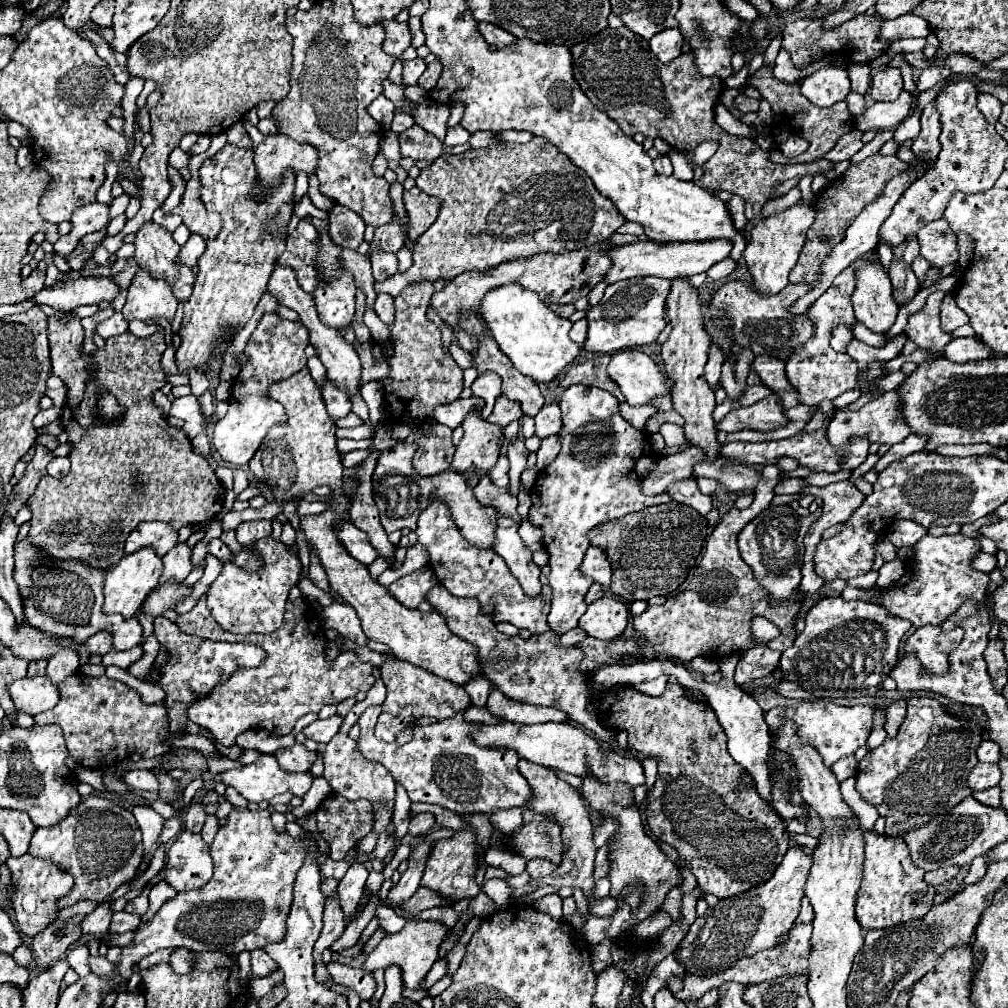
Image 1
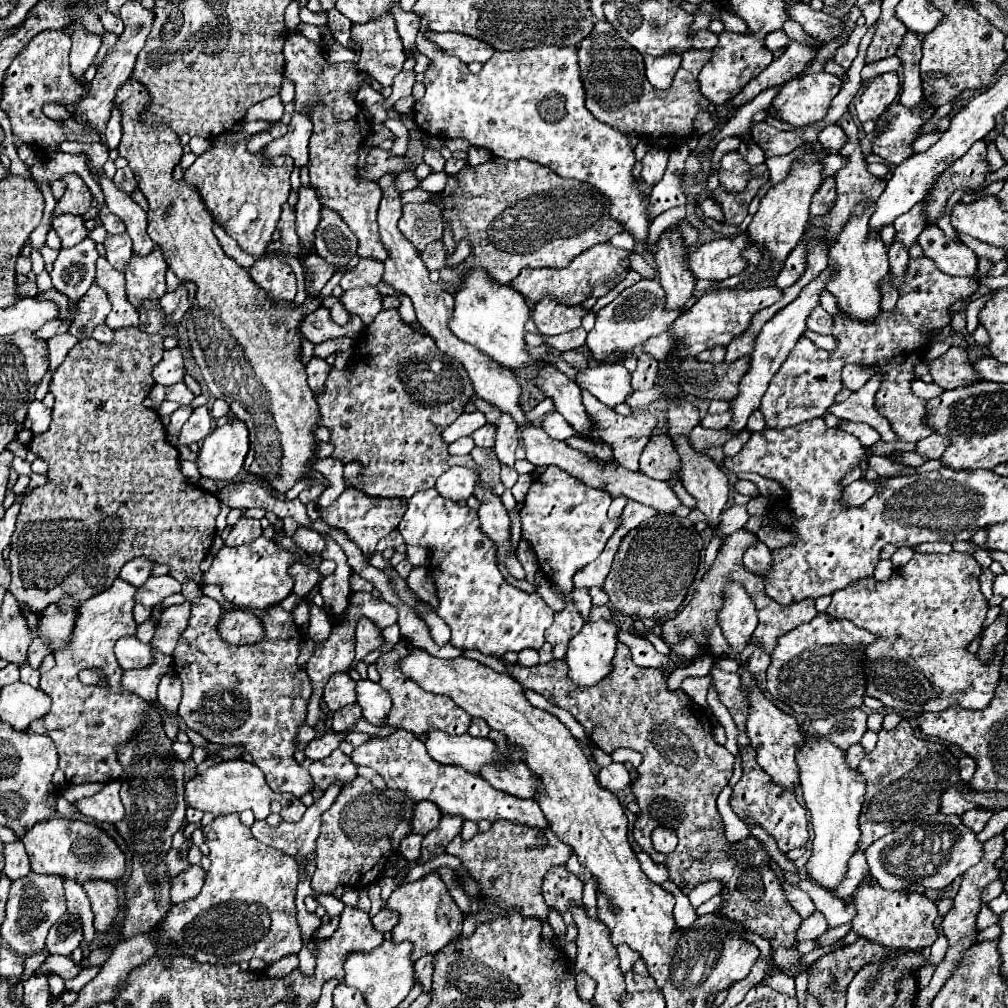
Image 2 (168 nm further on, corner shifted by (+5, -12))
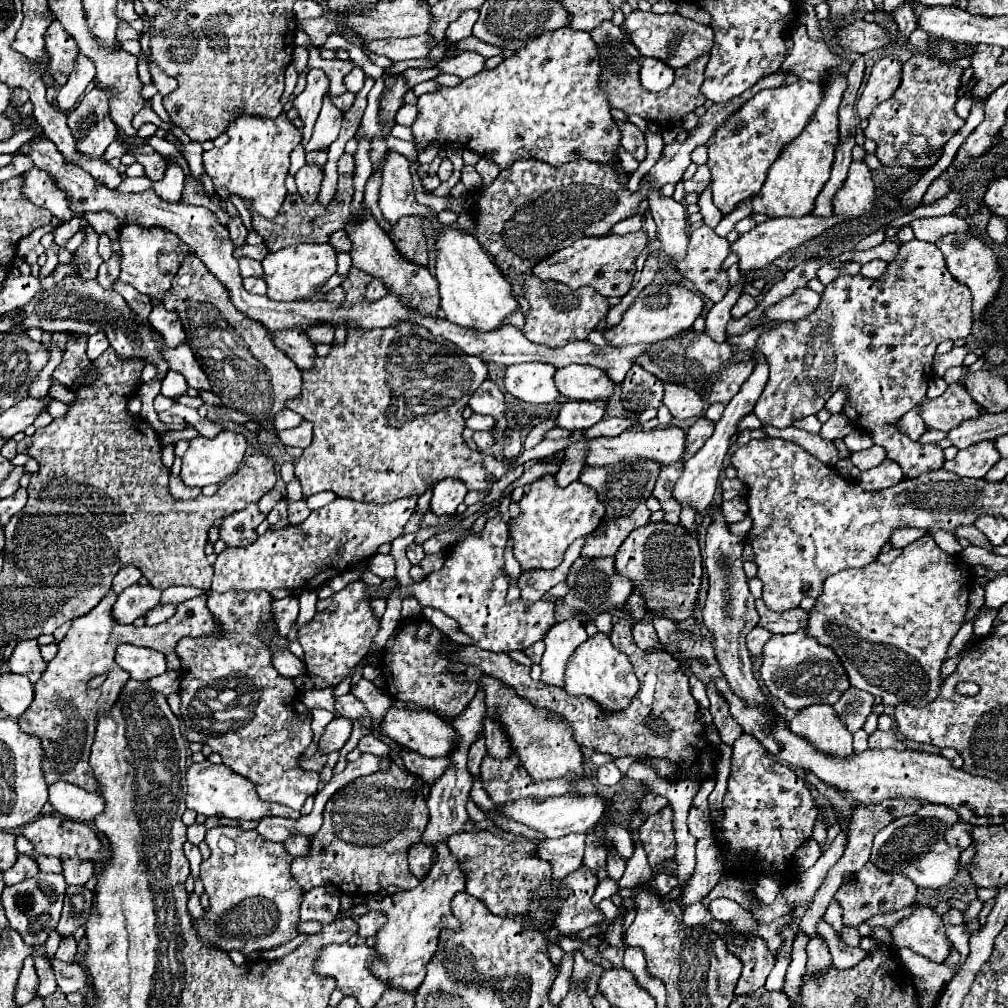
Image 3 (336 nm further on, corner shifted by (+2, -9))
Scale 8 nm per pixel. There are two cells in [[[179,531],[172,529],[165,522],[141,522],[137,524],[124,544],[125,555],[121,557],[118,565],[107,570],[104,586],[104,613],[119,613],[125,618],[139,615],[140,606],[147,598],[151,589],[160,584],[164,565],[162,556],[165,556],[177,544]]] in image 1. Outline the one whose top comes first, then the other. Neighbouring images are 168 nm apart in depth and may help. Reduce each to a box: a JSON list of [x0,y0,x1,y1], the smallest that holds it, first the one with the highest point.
[[124,522,179,556],[104,546,164,618]]

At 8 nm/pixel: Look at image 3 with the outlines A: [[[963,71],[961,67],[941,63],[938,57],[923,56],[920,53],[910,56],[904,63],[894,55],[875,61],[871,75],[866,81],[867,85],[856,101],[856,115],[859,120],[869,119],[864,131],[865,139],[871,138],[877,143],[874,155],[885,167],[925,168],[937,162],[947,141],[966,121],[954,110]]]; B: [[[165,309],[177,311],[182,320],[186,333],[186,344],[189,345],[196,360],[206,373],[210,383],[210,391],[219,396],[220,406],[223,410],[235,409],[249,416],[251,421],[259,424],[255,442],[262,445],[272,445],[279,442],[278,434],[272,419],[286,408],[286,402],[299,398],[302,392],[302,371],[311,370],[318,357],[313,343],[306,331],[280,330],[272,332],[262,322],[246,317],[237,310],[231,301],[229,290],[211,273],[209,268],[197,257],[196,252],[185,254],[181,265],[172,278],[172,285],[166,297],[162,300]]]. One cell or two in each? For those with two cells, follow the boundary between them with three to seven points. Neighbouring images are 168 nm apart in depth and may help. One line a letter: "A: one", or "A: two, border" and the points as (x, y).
A: two, border (903, 63), (898, 86), (868, 116), (869, 118)
B: two, border (272, 332), (271, 335), (274, 343), (302, 370)

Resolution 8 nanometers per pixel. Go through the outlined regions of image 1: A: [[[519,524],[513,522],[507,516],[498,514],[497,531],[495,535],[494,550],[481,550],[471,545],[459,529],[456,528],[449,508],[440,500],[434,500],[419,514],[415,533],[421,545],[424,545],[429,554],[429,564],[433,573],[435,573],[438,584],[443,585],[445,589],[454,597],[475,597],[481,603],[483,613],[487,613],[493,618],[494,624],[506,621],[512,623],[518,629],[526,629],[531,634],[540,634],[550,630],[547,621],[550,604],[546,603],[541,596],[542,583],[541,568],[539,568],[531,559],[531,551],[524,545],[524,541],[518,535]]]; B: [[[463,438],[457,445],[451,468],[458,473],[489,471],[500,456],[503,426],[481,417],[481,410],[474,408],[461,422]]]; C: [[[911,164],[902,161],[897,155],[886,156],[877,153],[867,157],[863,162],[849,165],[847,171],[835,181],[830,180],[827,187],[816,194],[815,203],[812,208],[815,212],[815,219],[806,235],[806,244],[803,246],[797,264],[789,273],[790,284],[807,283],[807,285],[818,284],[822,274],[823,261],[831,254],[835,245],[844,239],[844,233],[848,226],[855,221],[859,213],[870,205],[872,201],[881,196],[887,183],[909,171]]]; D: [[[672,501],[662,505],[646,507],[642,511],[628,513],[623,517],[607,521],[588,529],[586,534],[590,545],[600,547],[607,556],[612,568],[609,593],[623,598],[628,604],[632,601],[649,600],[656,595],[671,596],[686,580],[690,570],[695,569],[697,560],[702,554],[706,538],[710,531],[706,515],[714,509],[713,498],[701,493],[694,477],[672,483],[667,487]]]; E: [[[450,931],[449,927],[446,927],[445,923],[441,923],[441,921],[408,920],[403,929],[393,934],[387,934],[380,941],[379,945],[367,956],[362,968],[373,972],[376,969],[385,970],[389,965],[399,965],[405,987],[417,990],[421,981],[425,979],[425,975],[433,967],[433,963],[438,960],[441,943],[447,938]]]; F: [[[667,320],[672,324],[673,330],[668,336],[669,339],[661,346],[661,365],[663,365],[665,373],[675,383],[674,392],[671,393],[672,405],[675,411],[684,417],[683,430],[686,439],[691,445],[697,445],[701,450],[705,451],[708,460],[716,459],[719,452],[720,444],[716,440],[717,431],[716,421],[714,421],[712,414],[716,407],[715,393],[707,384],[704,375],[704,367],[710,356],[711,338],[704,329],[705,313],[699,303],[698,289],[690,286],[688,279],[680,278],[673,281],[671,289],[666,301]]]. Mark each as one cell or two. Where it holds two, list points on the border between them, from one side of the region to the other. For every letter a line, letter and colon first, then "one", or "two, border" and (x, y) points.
A: two, border (494, 549), (515, 577), (522, 591), (527, 596), (540, 595)
B: one
C: one
D: two, border (672, 500), (685, 504), (705, 516)
E: one
F: one

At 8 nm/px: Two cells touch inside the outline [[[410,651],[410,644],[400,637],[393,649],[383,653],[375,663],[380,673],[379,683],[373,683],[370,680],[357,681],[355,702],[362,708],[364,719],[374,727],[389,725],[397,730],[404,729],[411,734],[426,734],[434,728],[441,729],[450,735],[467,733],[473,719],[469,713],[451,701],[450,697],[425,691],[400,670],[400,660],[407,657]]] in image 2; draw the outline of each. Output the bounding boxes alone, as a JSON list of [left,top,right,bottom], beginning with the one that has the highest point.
[[375,637,473,735],[356,680,392,727]]

